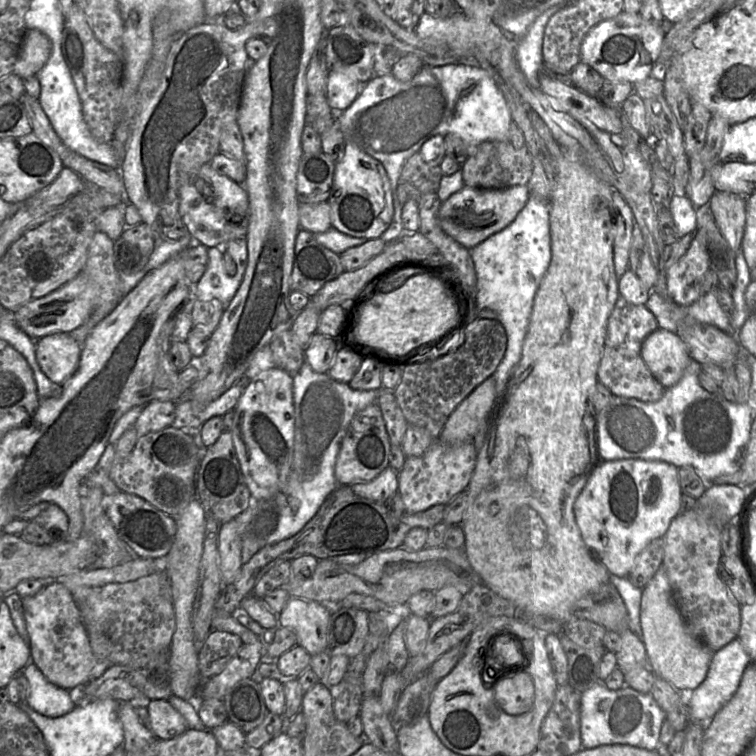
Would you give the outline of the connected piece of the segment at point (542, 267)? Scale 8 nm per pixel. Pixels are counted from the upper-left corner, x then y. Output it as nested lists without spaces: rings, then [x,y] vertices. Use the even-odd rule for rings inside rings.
[[[530,195],[526,205],[514,221],[503,230],[470,249],[477,275],[477,312],[488,304],[493,309],[483,312],[483,318],[497,319],[503,325],[506,336],[506,351],[492,377],[495,380],[497,397],[506,390],[510,374],[519,362],[523,342],[527,333],[534,298],[552,258],[547,200]]]

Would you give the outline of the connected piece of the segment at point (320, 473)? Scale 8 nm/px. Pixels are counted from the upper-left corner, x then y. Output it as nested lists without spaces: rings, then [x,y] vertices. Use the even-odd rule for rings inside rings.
[[[304,362],[293,376],[294,392],[294,447],[289,473],[269,498],[255,499],[250,495],[247,509],[237,515],[236,521],[241,537],[241,557],[245,564],[263,547],[290,538],[301,531],[315,516],[325,499],[339,485],[335,478],[335,464],[340,445],[354,415],[370,404],[377,403],[379,390],[354,390],[348,383],[338,382],[327,373],[317,373]]]

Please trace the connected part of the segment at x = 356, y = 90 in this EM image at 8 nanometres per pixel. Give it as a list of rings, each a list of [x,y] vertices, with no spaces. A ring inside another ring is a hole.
[[[329,71],[325,95],[334,114],[345,111],[358,97],[362,86],[355,78],[335,71]]]

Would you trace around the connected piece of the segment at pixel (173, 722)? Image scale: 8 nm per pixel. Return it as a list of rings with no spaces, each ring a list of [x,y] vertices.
[[[151,699],[148,705],[149,729],[157,739],[173,739],[188,727],[184,717],[165,699]]]

